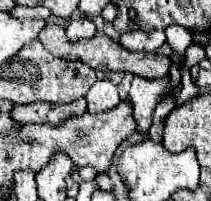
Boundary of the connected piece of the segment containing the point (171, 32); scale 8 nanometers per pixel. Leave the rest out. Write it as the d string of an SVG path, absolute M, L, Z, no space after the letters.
M171 25L165 30L166 42L181 57L180 68L185 66L185 52L187 47L193 41L192 32L179 25Z

